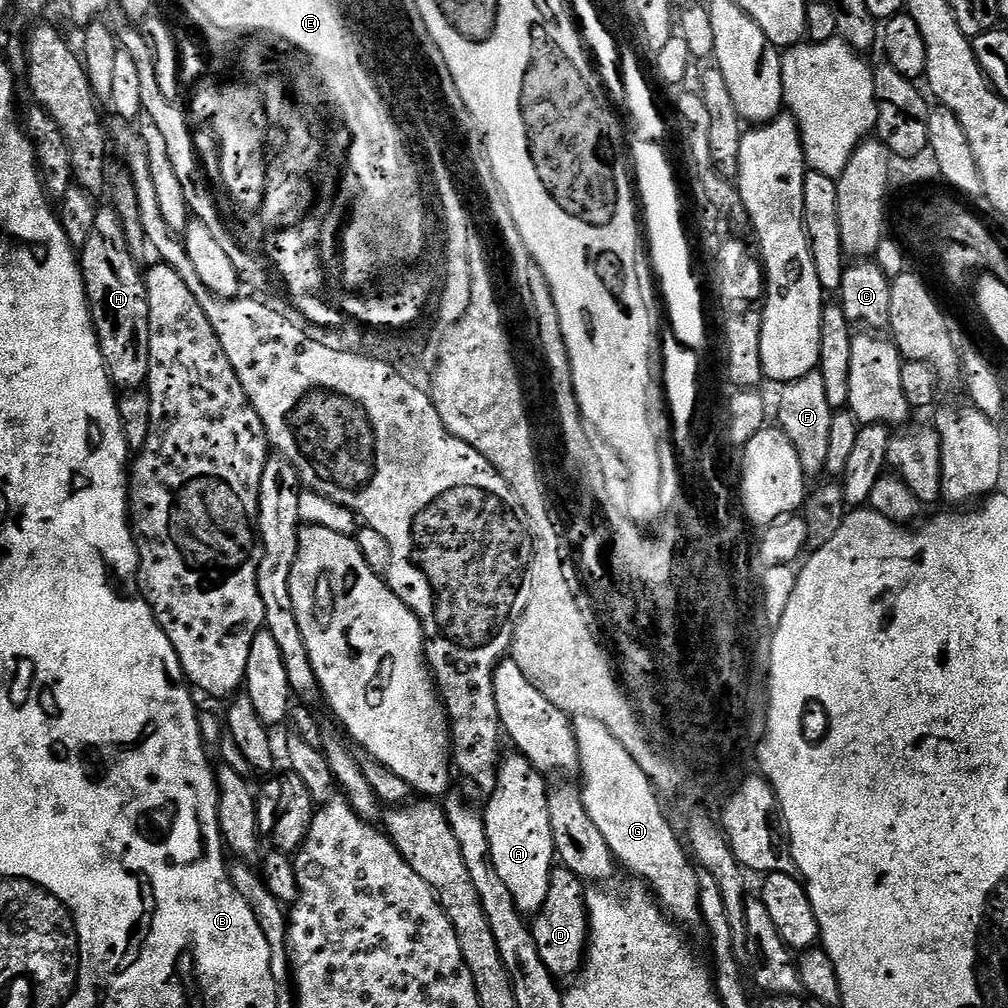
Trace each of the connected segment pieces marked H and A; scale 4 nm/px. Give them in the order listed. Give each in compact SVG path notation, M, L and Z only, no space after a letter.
M104 206L97 211L90 238L86 246L79 249L78 263L84 276L84 292L88 296L88 309L92 315L92 329L96 331L100 353L113 385L120 390L140 390L148 382L148 343L150 322L148 321L148 295L144 285L142 268L136 265L137 257L128 248L122 224L111 207Z
M505 755L496 769L496 788L487 797L488 805L483 805L482 808L484 829L486 838L490 838L490 854L494 858L494 867L502 877L502 882L506 882L506 890L510 890L520 912L535 914L546 902L546 890L550 890L550 874L557 859L554 838L550 830L550 784L544 781L547 780L545 773L537 770L525 756L511 755Z

